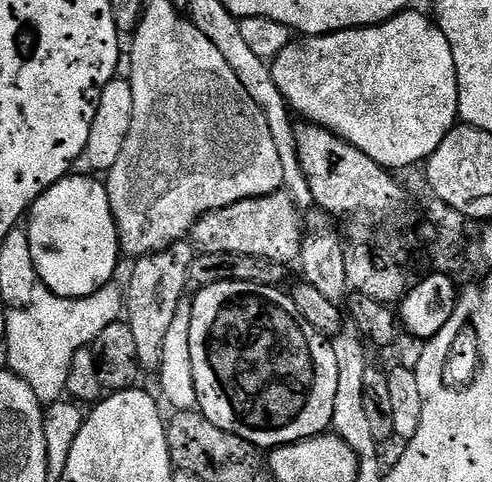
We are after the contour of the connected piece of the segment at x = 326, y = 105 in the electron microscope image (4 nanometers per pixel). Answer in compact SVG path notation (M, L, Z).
M405 10L391 20L382 24L374 24L367 28L344 28L341 32L329 32L327 36L306 36L293 39L271 61L272 80L276 83L278 91L284 95L284 100L309 124L316 124L333 132L335 136L341 136L348 144L353 144L362 154L374 158L383 168L397 170L396 168L408 168L411 164L427 161L429 156L438 150L440 139L458 124L458 86L456 85L456 67L454 66L454 54L450 50L450 42L446 42L446 34L442 34L439 24L428 20L420 12Z

